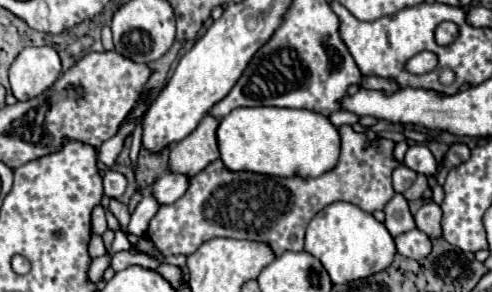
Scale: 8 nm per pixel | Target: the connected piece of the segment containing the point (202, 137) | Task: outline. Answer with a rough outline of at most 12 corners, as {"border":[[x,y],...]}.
{"border":[[211,114],[171,148],[169,170],[195,176],[219,158]]}

